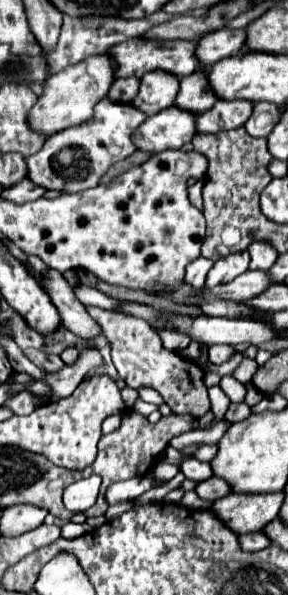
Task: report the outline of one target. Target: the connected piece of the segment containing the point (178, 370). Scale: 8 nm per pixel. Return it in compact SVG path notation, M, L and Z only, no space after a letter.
M87 307L89 315L101 325L101 331L105 333L105 337L109 339L111 343L111 357L113 357L113 365L115 369L119 371L119 377L133 389L141 387L141 385L149 385L153 387L155 391L159 391L159 395L163 397L163 401L171 407L173 413L193 413L195 419L203 417L207 411L211 411L211 401L209 401L209 395L207 395L207 387L203 383L203 369L195 363L195 361L189 361L169 349L163 347L163 341L159 337L159 333L155 329L151 329L145 321L141 319L135 319L135 317L129 317L129 315L123 315L123 313L117 313L117 311L105 311L105 309L99 309L99 307Z

